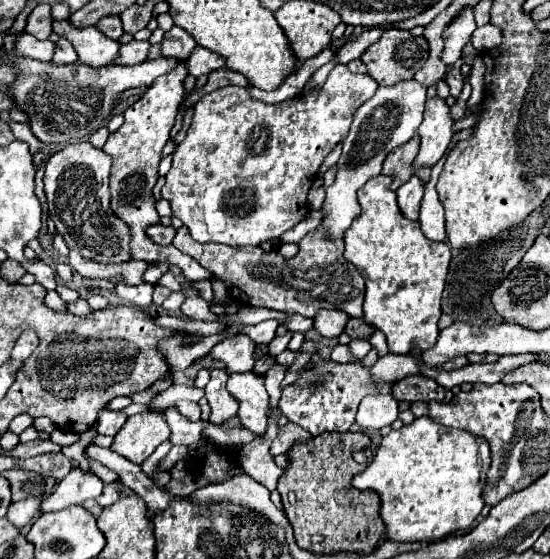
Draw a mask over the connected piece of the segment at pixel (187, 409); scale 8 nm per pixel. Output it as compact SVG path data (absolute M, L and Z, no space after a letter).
M178 400L178 402L170 404L170 406L174 406L184 418L187 418L191 422L196 422L201 419L200 408L198 408L196 402L190 402L190 400Z

